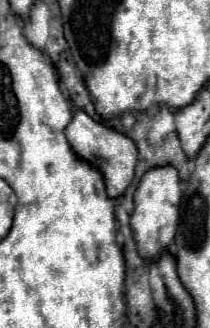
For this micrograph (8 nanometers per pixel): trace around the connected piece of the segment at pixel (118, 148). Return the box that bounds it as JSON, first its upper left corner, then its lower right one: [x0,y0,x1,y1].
[66,109,138,199]

